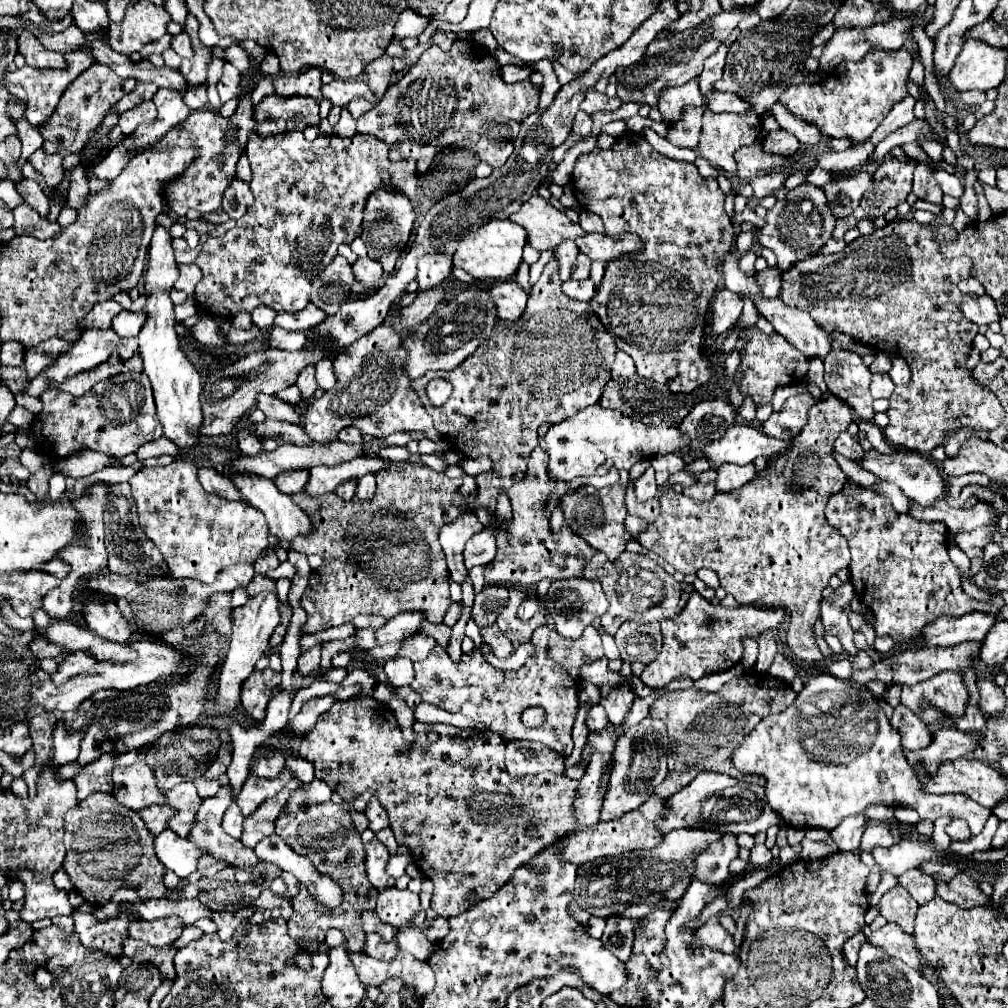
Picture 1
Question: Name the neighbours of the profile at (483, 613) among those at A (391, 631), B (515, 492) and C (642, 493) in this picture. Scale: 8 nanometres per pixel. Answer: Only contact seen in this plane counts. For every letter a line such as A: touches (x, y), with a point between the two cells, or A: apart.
A: apart
B: touches (497, 584)
C: apart

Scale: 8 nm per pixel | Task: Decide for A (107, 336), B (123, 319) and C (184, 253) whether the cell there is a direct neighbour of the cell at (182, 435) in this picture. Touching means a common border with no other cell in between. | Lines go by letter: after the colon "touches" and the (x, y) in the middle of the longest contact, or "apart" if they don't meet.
A: touches (138, 344)
B: touches (142, 323)
C: touches (173, 252)

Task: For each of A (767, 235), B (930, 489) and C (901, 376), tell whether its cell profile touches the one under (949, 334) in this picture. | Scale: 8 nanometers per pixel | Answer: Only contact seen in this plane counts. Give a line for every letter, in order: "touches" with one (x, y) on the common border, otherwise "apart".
A: touches (798, 261)
B: touches (913, 451)
C: touches (907, 365)

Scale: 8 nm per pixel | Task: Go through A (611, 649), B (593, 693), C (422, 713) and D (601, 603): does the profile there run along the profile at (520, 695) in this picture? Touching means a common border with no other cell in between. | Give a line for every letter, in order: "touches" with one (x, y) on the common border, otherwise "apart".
A: touches (602, 646)
B: touches (579, 692)
C: touches (437, 705)
D: touches (568, 637)

